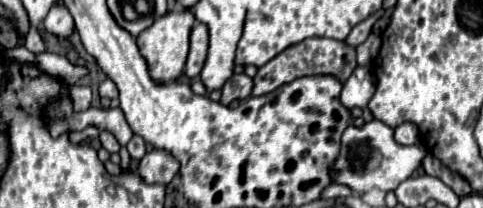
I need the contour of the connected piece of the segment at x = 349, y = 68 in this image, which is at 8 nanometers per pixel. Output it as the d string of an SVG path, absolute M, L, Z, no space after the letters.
M304 39L304 43L298 43L296 47L288 47L288 51L282 51L272 61L268 61L264 67L258 69L254 75L254 89L252 97L260 97L266 93L276 91L278 87L292 83L300 77L312 77L312 75L332 75L340 83L344 83L352 71L356 69L356 49L346 45L344 41L336 39Z

